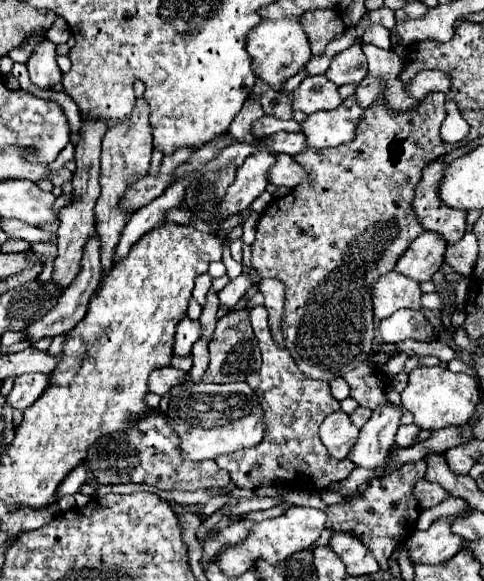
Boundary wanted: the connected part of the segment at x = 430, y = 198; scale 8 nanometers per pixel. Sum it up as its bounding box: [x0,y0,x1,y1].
[412,161,466,243]

